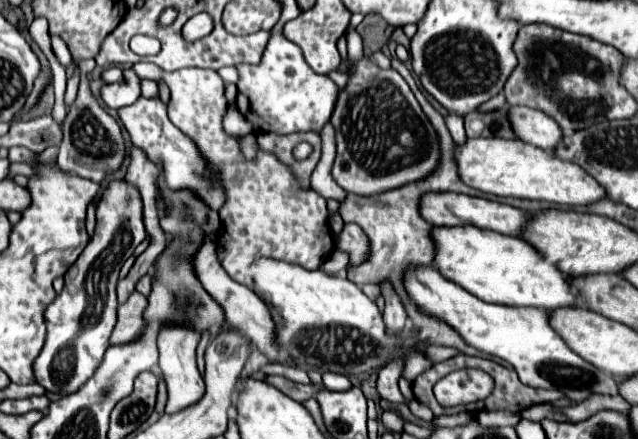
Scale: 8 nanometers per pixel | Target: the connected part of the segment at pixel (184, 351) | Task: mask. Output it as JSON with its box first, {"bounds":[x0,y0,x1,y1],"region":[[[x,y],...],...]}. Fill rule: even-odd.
{"bounds":[158,327,204,413],"region":[[[162,327],[158,333],[158,351],[160,351],[160,371],[168,385],[168,405],[166,413],[176,413],[190,403],[196,403],[204,395],[204,379],[196,367],[196,345],[200,341],[198,331],[192,327]]]}

